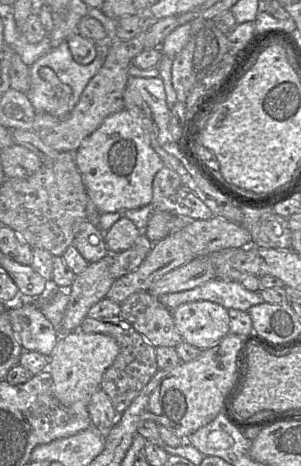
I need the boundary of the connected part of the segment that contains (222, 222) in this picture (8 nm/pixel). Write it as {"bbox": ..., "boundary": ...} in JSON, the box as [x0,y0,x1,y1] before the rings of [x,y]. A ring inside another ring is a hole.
{"bbox":[106,217,250,304],"boundary":[[[212,217],[207,220],[187,220],[183,228],[170,233],[158,242],[154,242],[151,250],[137,269],[113,282],[106,298],[121,304],[136,292],[148,291],[151,284],[161,276],[197,257],[206,257],[212,252],[227,248],[248,247],[250,245],[250,233],[241,224],[222,217]]]}

